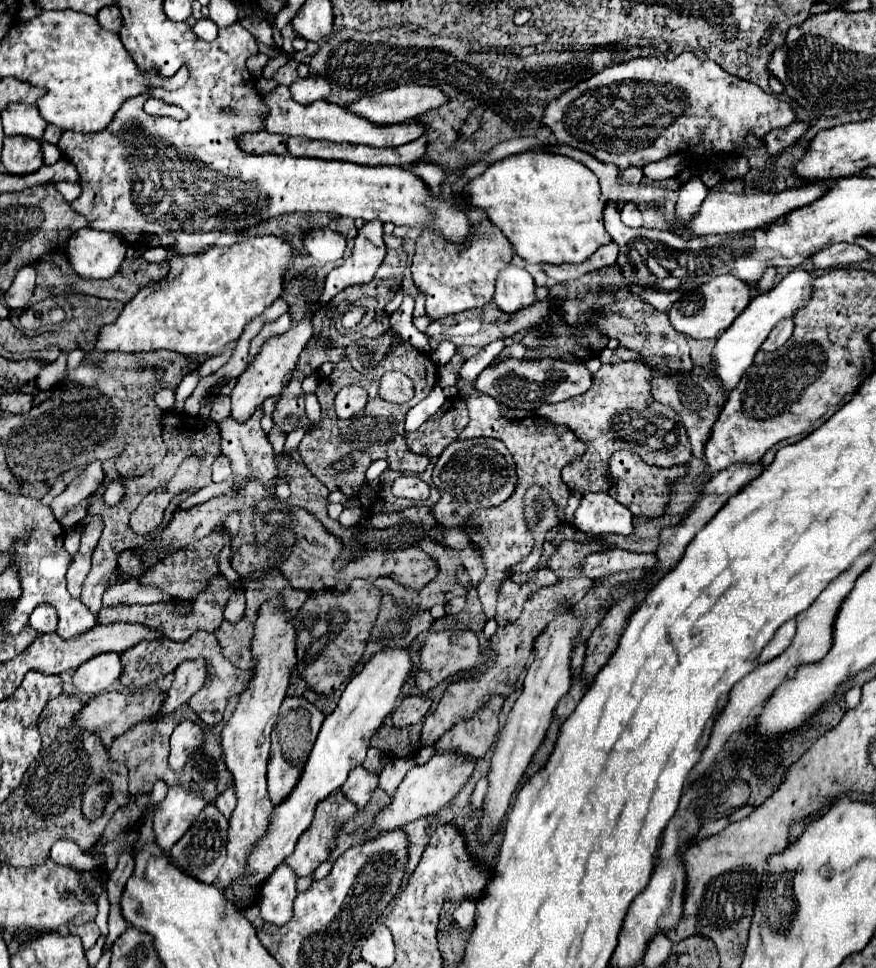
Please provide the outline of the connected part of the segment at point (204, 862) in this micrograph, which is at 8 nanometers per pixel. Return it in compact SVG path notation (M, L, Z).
M209 805L201 815L195 825L171 847L171 859L189 875L197 877L199 881L213 883L219 875L219 869L225 863L225 843L227 843L227 819L215 805Z

